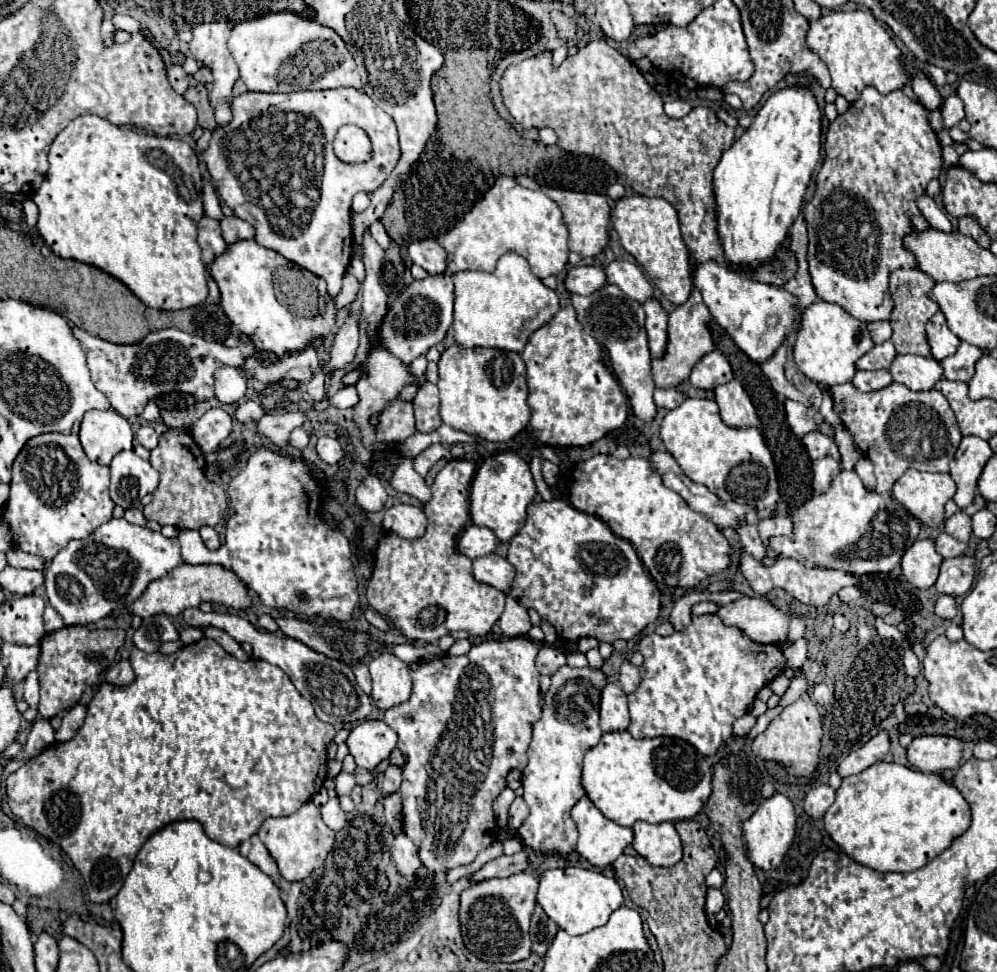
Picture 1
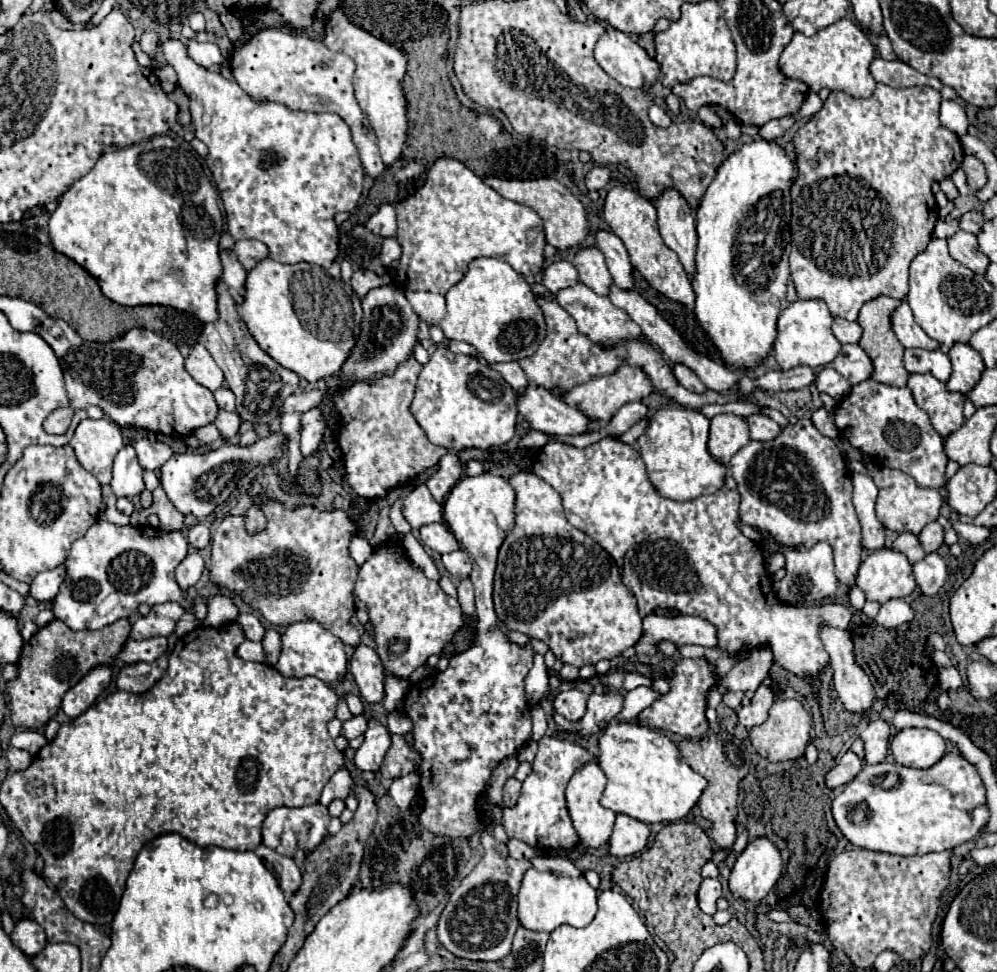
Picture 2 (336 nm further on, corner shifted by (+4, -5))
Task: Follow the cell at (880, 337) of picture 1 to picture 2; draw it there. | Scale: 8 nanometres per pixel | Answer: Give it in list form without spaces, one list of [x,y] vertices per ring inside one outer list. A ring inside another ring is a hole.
[[[835,318],[833,320],[833,334],[841,344],[851,344],[851,342],[859,342],[861,338],[861,326],[857,322],[849,322],[843,318]]]

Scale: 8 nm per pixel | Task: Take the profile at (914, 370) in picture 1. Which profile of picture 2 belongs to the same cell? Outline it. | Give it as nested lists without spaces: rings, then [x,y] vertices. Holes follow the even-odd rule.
[[[845,344],[831,362],[831,368],[845,376],[845,380],[853,386],[867,380],[873,372],[873,364],[859,344]]]

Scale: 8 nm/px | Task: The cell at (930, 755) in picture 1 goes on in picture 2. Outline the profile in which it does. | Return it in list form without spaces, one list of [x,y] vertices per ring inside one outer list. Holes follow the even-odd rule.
[[[903,728],[891,740],[891,754],[897,764],[929,768],[945,754],[945,740],[929,728]]]

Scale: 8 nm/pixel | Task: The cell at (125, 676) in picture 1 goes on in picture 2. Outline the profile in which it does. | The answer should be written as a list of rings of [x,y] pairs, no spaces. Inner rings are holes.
[[[139,662],[135,666],[125,666],[117,676],[117,688],[133,694],[143,694],[163,676],[157,662]]]

